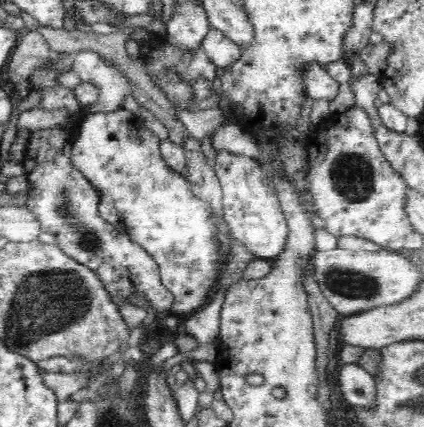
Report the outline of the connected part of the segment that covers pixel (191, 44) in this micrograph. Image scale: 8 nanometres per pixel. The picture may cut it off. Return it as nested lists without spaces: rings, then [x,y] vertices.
[[[198,1],[182,2],[165,25],[168,43],[182,51],[197,51],[210,30],[208,15]]]

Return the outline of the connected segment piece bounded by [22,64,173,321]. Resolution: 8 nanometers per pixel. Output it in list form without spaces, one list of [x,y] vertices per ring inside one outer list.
[[[48,64],[38,67],[32,75],[31,81],[33,90],[39,91],[42,96],[41,108],[54,111],[55,109],[68,109],[72,113],[70,124],[65,129],[33,130],[26,150],[26,158],[22,165],[27,173],[29,184],[33,186],[29,194],[30,200],[26,207],[32,212],[33,216],[41,222],[41,232],[56,235],[57,245],[66,253],[76,259],[76,262],[84,263],[84,266],[91,267],[92,270],[102,278],[105,289],[110,292],[116,305],[120,306],[123,302],[130,302],[129,298],[135,293],[144,296],[149,301],[151,307],[158,313],[158,320],[169,313],[169,306],[173,302],[173,295],[163,285],[161,274],[157,262],[136,243],[130,240],[124,229],[108,223],[98,210],[100,194],[96,187],[76,168],[69,160],[69,151],[72,150],[73,139],[76,138],[78,124],[87,115],[87,108],[81,106],[74,95],[73,90],[56,85],[56,78],[59,76],[56,71],[48,71]]]

